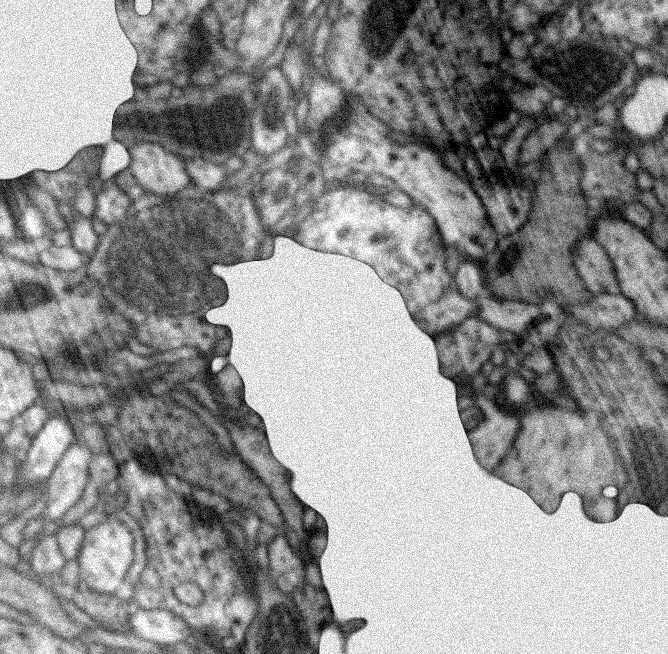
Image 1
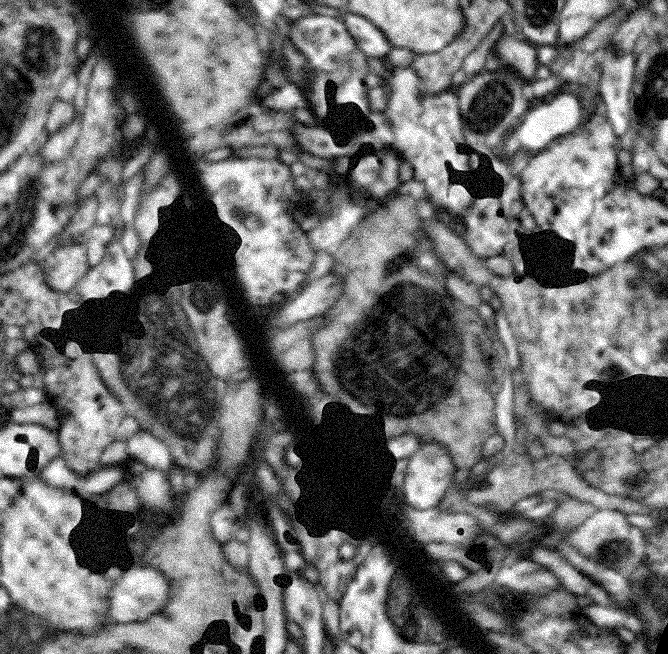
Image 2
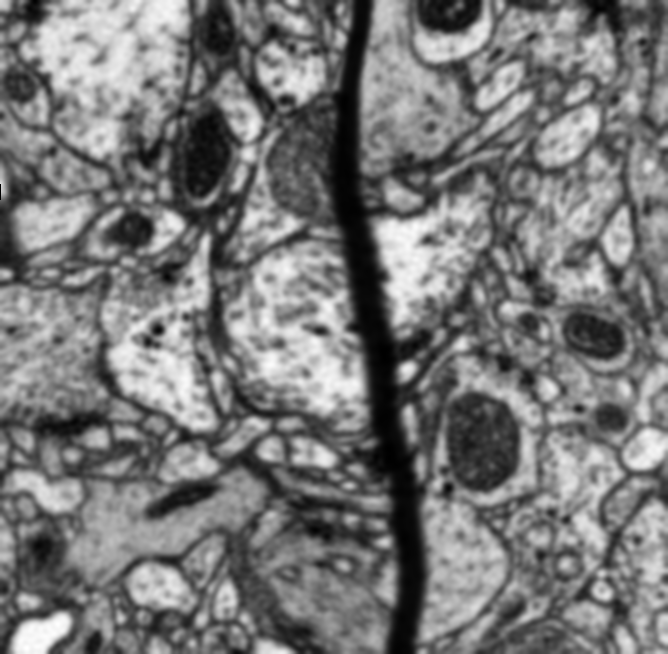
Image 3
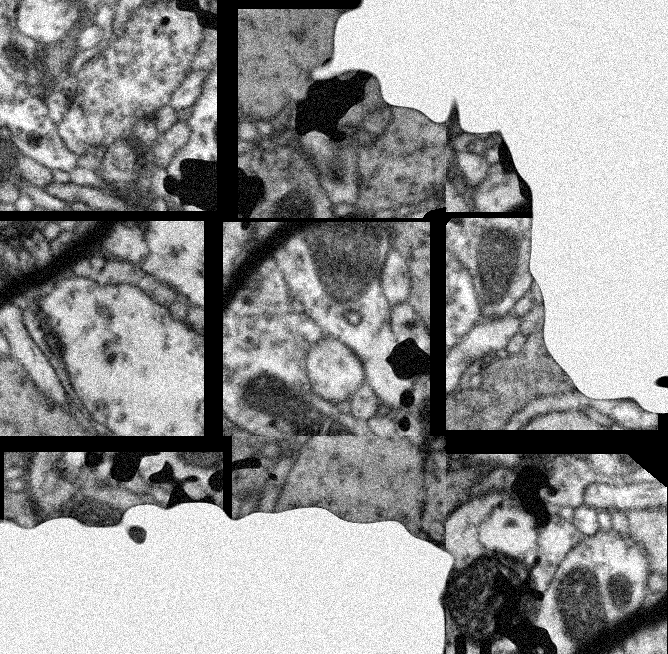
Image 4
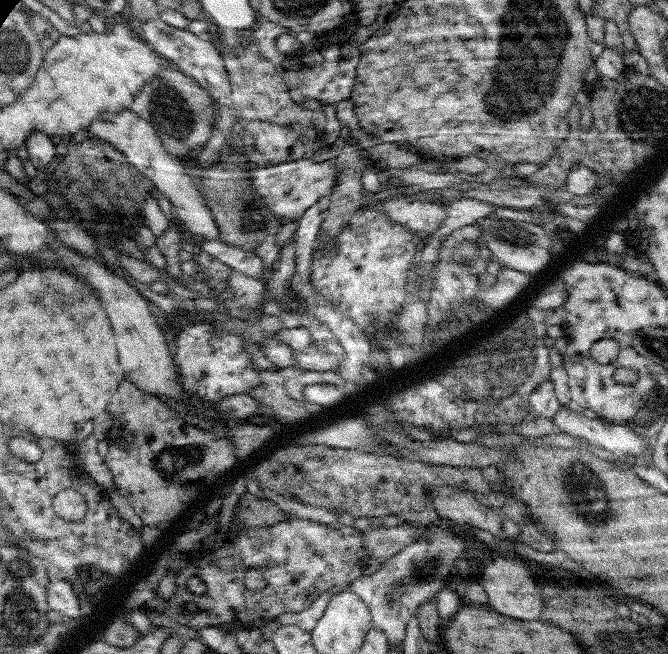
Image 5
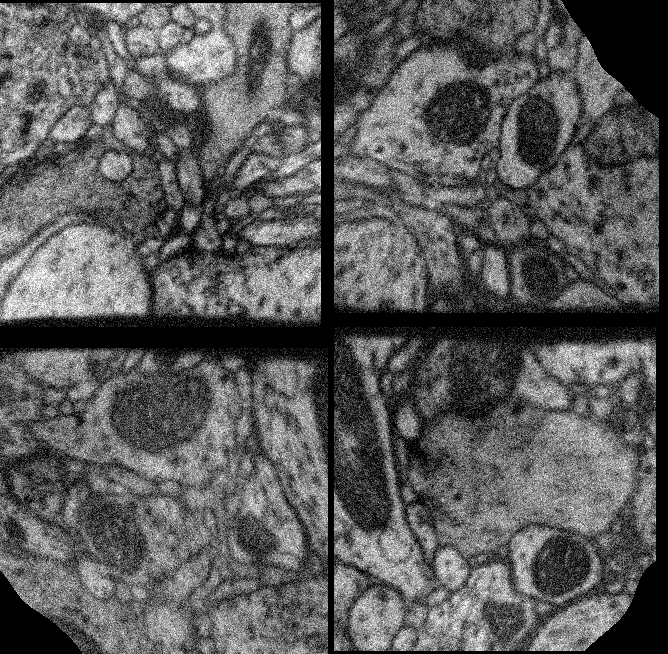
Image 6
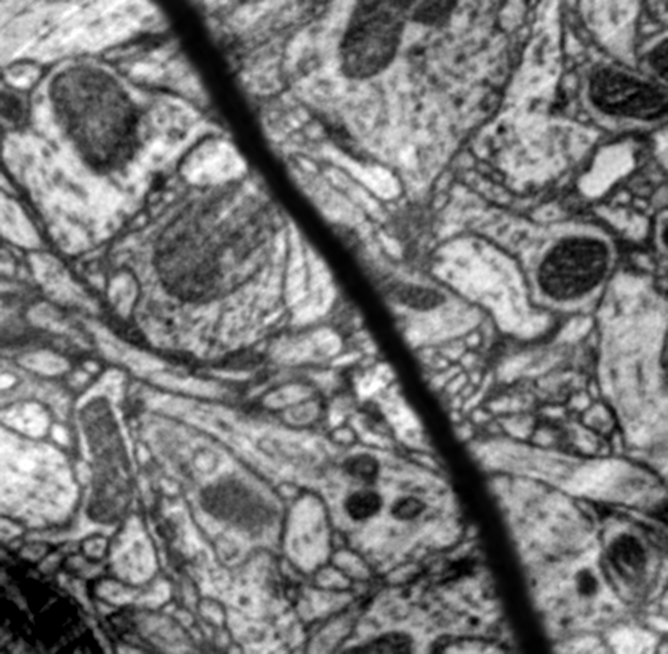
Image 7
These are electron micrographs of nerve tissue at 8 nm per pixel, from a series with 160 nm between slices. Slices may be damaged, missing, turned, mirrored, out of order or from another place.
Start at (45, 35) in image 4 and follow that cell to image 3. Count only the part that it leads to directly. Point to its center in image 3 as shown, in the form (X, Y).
(156, 583)

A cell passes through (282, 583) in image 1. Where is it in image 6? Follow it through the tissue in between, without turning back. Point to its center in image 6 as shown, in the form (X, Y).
(270, 524)

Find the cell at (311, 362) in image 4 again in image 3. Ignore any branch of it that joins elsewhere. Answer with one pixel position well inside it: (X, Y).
(571, 137)

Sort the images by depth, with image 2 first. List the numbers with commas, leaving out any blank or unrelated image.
2, 7, 5, 1, 3, 6, 4

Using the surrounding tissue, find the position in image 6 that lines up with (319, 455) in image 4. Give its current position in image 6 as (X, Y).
(57, 257)

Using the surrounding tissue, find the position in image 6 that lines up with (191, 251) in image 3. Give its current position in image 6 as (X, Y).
(472, 202)

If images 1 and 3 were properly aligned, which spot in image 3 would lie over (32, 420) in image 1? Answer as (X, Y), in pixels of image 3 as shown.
(493, 59)

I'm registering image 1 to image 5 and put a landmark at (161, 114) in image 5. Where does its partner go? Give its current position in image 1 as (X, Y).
(599, 279)

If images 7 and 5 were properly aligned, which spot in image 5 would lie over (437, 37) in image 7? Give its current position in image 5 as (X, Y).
(456, 47)

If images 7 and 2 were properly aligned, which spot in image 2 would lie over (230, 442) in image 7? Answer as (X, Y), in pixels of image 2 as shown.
(198, 364)

